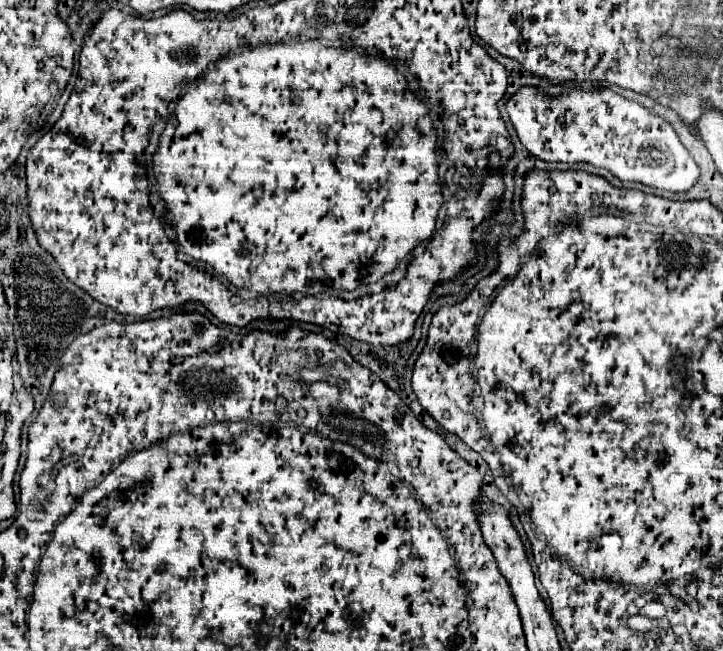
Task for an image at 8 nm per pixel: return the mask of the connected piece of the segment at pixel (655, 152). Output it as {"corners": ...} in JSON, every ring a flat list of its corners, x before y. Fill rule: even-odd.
{"corners":[[524,86,518,94,514,94,506,102,506,110,510,116,510,122,514,124,520,142,524,148,546,162,590,162,592,166,610,170,616,178,622,182,640,182,650,188,666,190,684,194,688,192,700,178,700,168,688,154,688,150,678,140,676,132,670,128,668,122,664,122,660,116,654,116,640,104,622,98,620,94,604,88,604,90,572,90,568,96,560,98,548,98,538,88]]}

